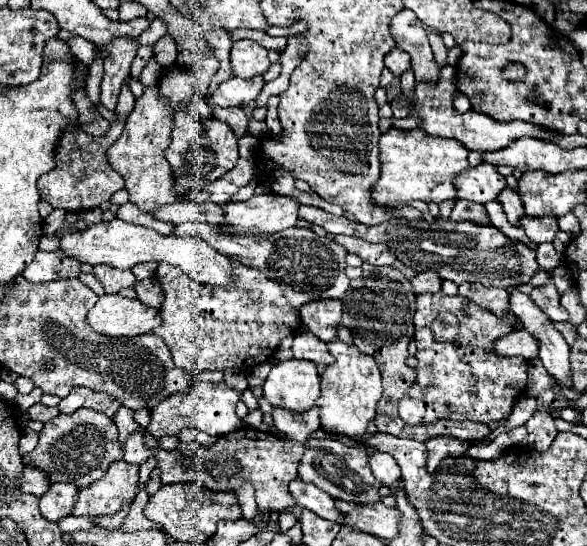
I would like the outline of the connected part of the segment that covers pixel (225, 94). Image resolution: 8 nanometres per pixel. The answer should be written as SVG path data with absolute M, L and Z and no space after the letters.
M231 76L229 80L225 80L215 94L209 98L209 106L221 106L221 108L229 108L229 106L239 106L239 104L247 104L251 100L257 98L257 94L261 92L261 88L265 86L263 76L253 76L247 80L235 78Z

